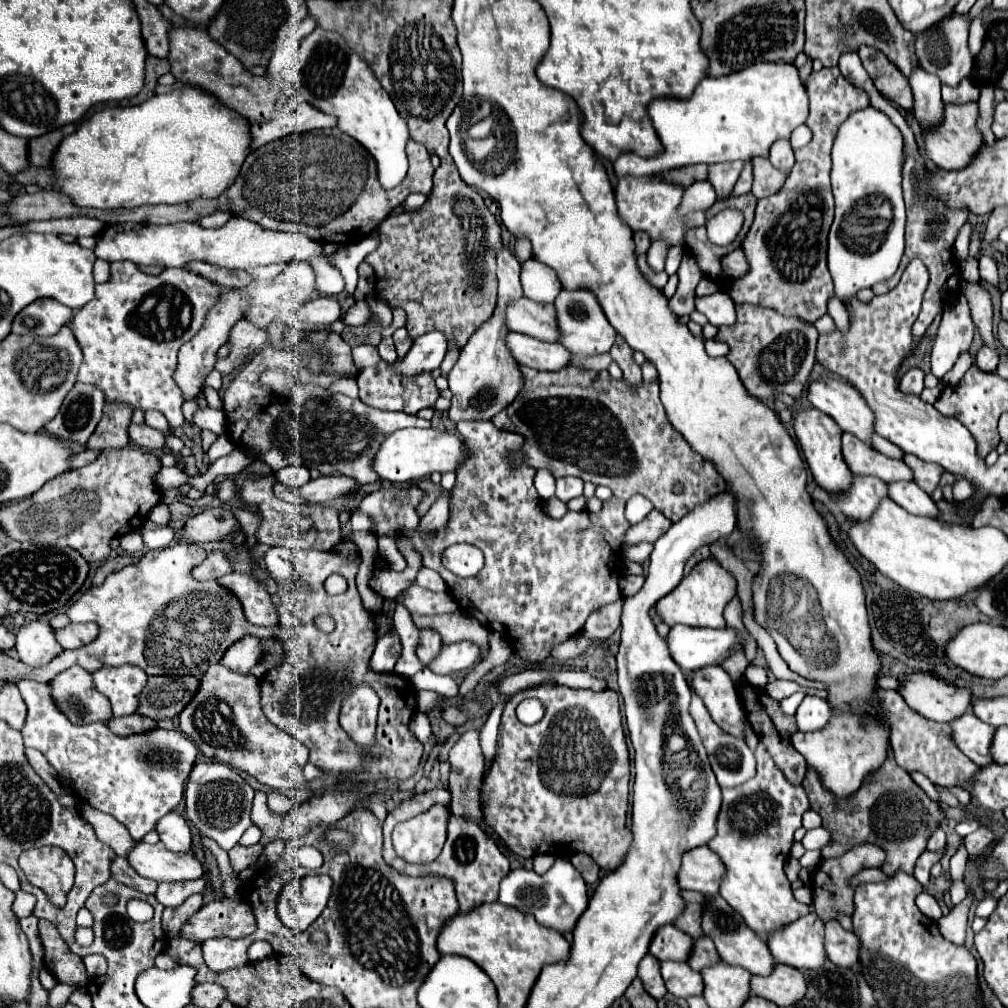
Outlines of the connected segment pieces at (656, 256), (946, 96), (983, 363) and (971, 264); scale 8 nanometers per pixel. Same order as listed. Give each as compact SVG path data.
M657 240L657 244L651 244L649 254L647 254L647 260L649 260L649 264L651 264L651 268L655 272L661 272L663 270L667 252L669 252L669 248L665 248L665 244L661 244L661 240Z
M965 78L957 88L947 88L943 86L943 102L945 104L969 104L979 100L979 88Z
M981 346L975 354L975 364L977 368L985 370L985 372L995 372L997 370L997 362L999 362L999 356L995 350L987 348L987 346Z
M969 258L963 262L963 268L961 268L961 276L969 282L977 282L979 280L979 270L977 270L977 260Z

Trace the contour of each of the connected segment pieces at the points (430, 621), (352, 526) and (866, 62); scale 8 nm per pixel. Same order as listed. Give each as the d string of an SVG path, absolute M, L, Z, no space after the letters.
M463 612L437 614L437 616L413 614L413 622L419 628L429 626L429 628L437 630L441 634L441 638L443 638L443 644L469 640L469 642L479 646L481 654L485 650L489 650L489 630L485 626L481 626L477 620L473 620L471 616L463 614Z
M353 508L353 510L351 510L351 520L349 520L349 524L343 526L341 530L343 530L343 538L347 540L349 532L353 532L353 530L373 532L373 522L371 522L371 518L369 518L367 514L363 514L359 508Z
M859 46L859 58L881 96L895 102L903 110L913 108L913 92L909 88L909 82L881 52L869 46Z

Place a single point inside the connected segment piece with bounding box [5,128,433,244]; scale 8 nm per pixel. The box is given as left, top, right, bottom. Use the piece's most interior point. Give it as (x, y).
(323, 184)

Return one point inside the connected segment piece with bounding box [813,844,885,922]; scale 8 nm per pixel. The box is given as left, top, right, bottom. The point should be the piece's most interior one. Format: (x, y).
(832, 892)

